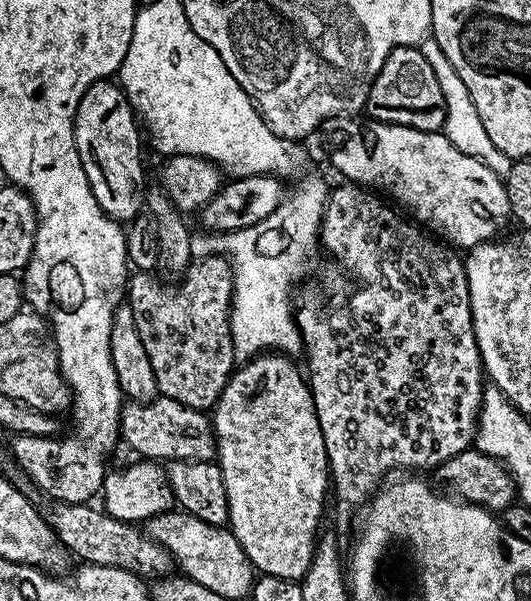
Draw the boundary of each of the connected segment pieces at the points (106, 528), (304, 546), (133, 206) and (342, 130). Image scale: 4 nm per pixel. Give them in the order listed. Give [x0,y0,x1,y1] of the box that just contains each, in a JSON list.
[[43,502,174,578],[211,354,330,582],[72,79,146,220],[322,118,512,250]]

